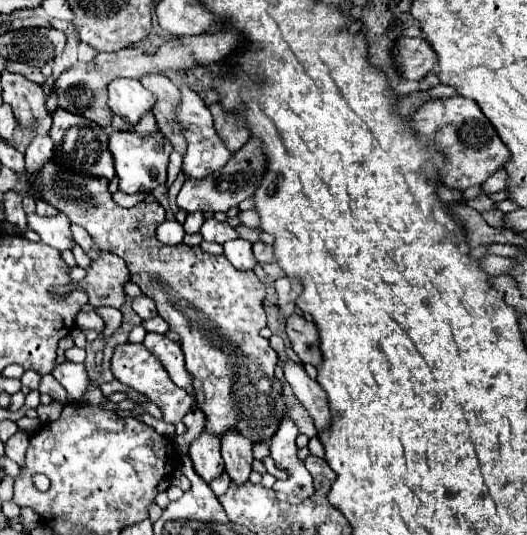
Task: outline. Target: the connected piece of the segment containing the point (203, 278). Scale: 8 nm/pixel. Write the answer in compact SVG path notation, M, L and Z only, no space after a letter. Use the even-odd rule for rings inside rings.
M51 158L39 172L37 188L39 196L35 198L55 206L71 224L85 228L101 250L117 254L127 262L131 280L143 290L143 294L155 300L159 316L181 336L185 370L193 378L195 406L205 414L203 430L215 436L235 430L243 432L243 436L251 436L253 444L269 442L279 428L279 420L287 414L287 404L283 398L283 384L273 374L277 352L259 334L267 324L267 316L263 310L265 286L255 272L241 272L233 268L223 254L207 254L201 246L161 244L155 238L157 224L165 220L165 210L159 202L139 202L133 208L121 208L113 202L107 180L63 172L63 168L55 164L55 158ZM201 322L215 324L211 324L209 332L203 330ZM225 336L229 336L241 350L245 362L239 362L239 358L237 362L229 360L229 356L217 346L219 342L225 344Z

